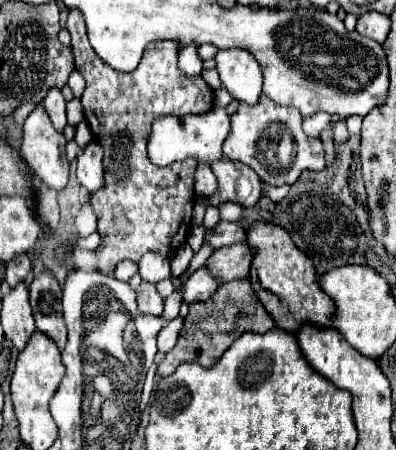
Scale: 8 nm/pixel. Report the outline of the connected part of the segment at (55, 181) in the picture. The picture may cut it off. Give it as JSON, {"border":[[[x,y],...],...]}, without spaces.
{"border":[[[38,104],[28,118],[24,120],[22,126],[22,144],[20,144],[20,152],[24,156],[24,160],[28,162],[30,170],[52,190],[62,190],[68,184],[68,162],[66,162],[66,154],[64,154],[64,146],[66,146],[66,138],[62,132],[56,132],[46,110],[42,108],[42,104]]]}

